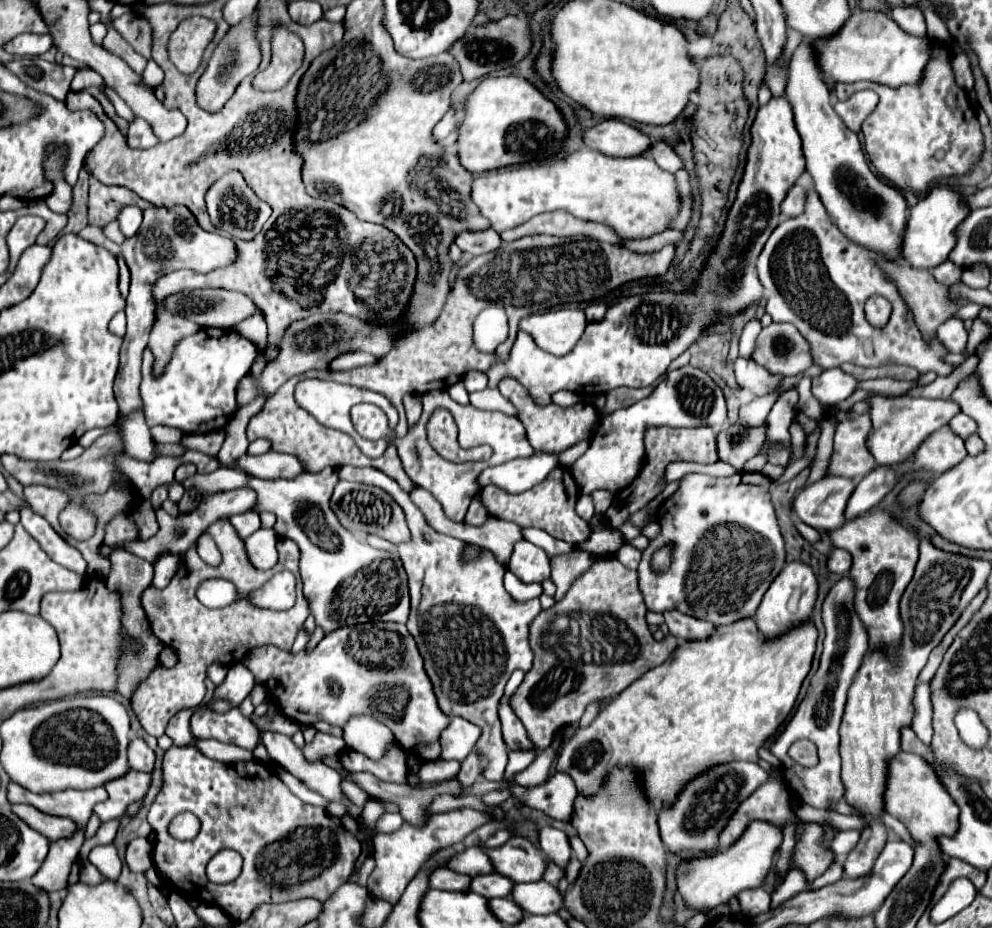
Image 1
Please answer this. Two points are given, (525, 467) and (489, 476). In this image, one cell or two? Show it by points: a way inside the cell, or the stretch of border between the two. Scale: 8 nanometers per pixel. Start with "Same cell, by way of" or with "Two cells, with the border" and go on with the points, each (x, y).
Same cell, by way of (505, 473)

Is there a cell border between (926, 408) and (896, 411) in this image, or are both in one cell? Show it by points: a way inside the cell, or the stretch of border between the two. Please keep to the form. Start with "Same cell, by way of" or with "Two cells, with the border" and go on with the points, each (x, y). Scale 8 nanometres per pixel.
Same cell, by way of (898, 414)

